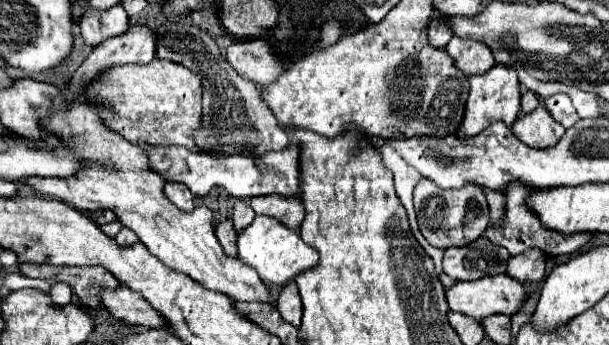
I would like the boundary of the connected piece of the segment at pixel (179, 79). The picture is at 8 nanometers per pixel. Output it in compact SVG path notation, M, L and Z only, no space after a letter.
M154 58L146 66L116 66L104 76L94 80L88 94L96 104L108 104L116 110L118 122L106 122L114 132L122 134L136 146L182 146L196 154L214 154L194 142L192 132L202 128L202 78L190 68Z

